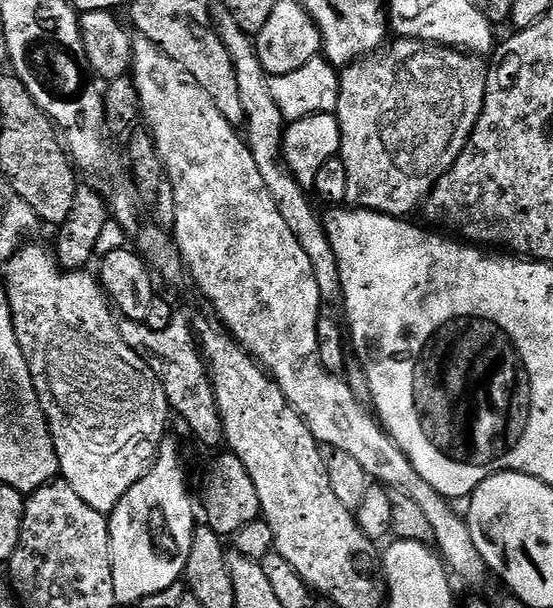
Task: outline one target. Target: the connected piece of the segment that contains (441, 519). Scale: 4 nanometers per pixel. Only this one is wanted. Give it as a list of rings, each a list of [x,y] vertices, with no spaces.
[[[138,35],[133,38],[130,64],[136,91],[139,92],[141,120],[154,137],[156,151],[172,179],[172,191],[176,195],[172,236],[188,277],[190,273],[195,287],[206,296],[207,303],[214,308],[215,315],[219,317],[217,320],[226,332],[274,378],[318,444],[340,447],[340,451],[353,455],[377,484],[414,500],[424,510],[428,523],[432,523],[433,544],[447,570],[464,584],[474,589],[480,588],[486,581],[488,566],[472,539],[467,518],[463,514],[461,517],[447,498],[428,487],[428,483],[416,475],[416,469],[404,451],[400,451],[390,434],[376,420],[375,414],[362,407],[363,402],[341,376],[329,373],[322,365],[316,327],[324,302],[320,287],[316,287],[312,259],[304,255],[304,247],[296,243],[296,235],[292,235],[288,223],[284,223],[284,218],[280,216],[280,207],[276,207],[272,195],[268,195],[268,187],[264,187],[260,167],[256,167],[256,159],[252,159],[250,146],[240,136],[239,130],[224,119],[213,100],[189,74],[146,37]]]

